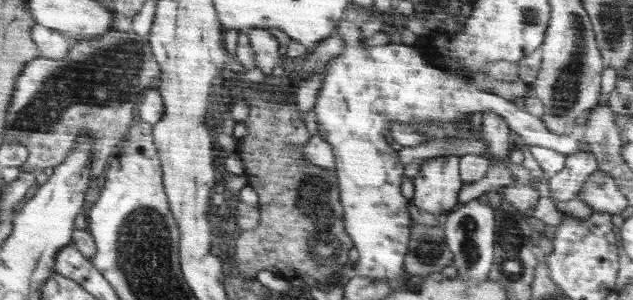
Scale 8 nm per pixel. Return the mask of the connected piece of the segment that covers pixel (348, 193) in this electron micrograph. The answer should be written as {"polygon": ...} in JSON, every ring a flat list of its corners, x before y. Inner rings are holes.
{"polygon":[[358,22,338,24,337,35,342,39,343,51,332,59,325,67,325,77,318,91,313,106,318,123,318,133,324,137,326,143,332,145,335,162,335,177,341,192,341,204,345,209,345,229,350,239,354,240,354,247,358,250,359,258,355,262,356,270,353,275,368,277,370,281,400,281,404,277,404,264,409,253,408,239,411,237,412,219,408,209,408,198,402,194,401,185,404,180,404,163,398,153,388,145,386,135,390,133,392,123,456,123,466,119,470,113,492,111,502,116,509,128,516,131,529,146,554,149,554,151,576,153,580,151,580,140,571,135,556,134,548,128,539,117,527,113,525,109,518,109,513,101,503,99,491,92,478,91,472,85,472,79,461,73,448,73,432,67,428,59,418,53,412,46,391,43,368,47,364,45,361,27]]}

